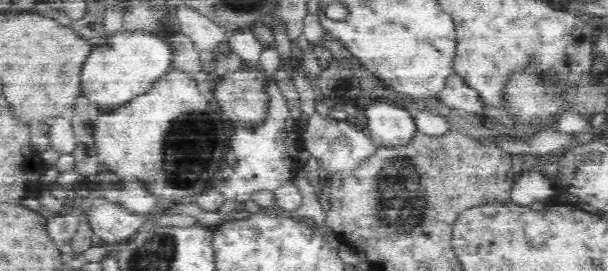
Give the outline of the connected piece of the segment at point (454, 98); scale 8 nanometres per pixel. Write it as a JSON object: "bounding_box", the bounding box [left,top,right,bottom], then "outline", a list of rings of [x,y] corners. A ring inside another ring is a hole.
{"bounding_box":[439,72,489,120],"outline":[[[455,72],[440,94],[439,101],[455,112],[477,114],[477,116],[483,116],[483,120],[487,119],[485,118],[485,110],[489,104],[482,99],[479,91],[469,86],[469,83]]]}

